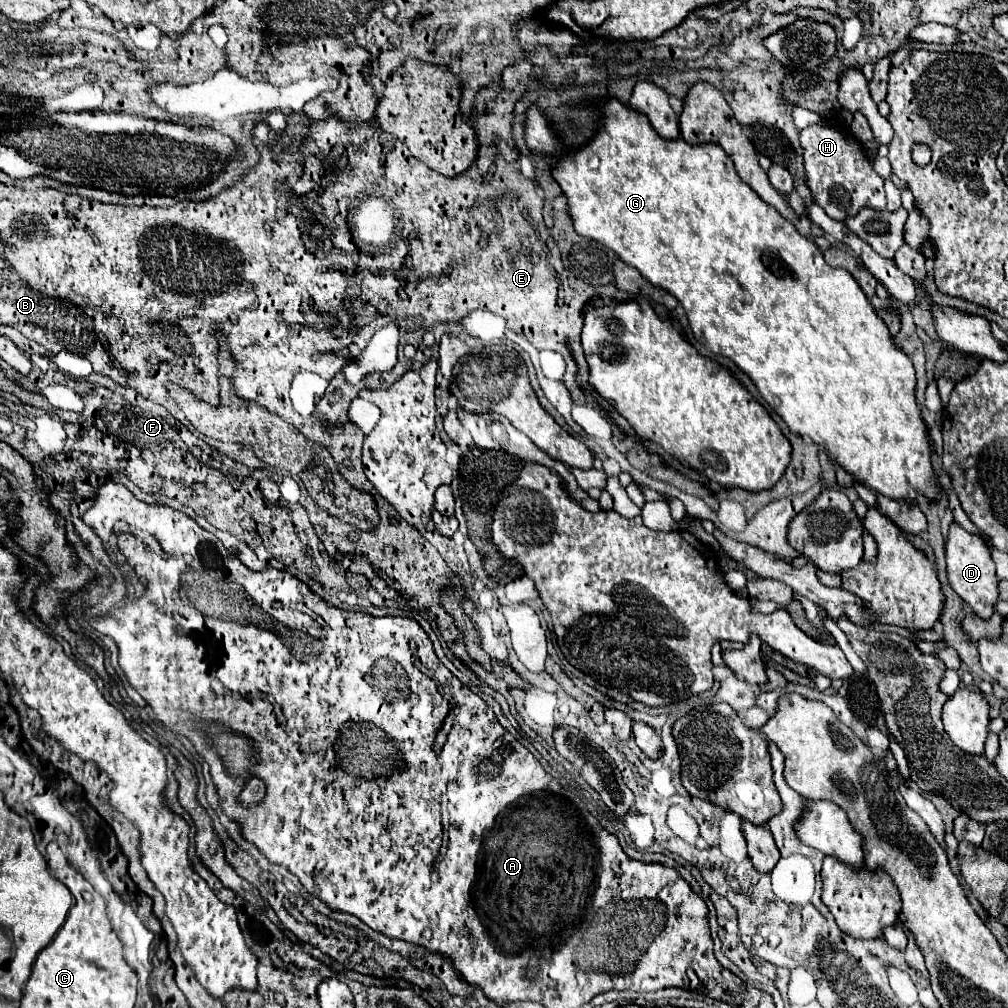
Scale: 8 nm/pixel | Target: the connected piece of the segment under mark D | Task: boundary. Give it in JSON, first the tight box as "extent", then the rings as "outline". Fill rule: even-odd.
{"extent":[945,524,999,620],"outline":[[[951,524],[949,542],[947,542],[945,550],[947,550],[947,576],[949,576],[953,590],[971,606],[971,610],[979,618],[989,620],[993,616],[995,602],[999,600],[999,590],[997,590],[999,578],[995,576],[995,562],[991,560],[989,548],[985,546],[985,542],[979,536],[969,534],[967,530],[963,530],[957,524]]]}

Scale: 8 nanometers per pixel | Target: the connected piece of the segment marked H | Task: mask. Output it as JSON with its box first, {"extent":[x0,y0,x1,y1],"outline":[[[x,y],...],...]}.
{"extent":[801,126,885,220],"outline":[[[809,126],[801,130],[801,146],[805,150],[803,160],[813,202],[819,204],[833,220],[845,220],[861,208],[885,210],[883,178],[873,170],[861,142],[855,140],[843,126]]]}

